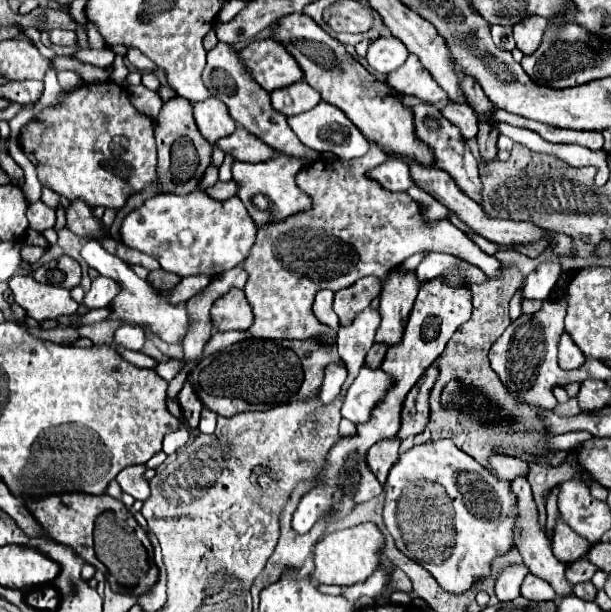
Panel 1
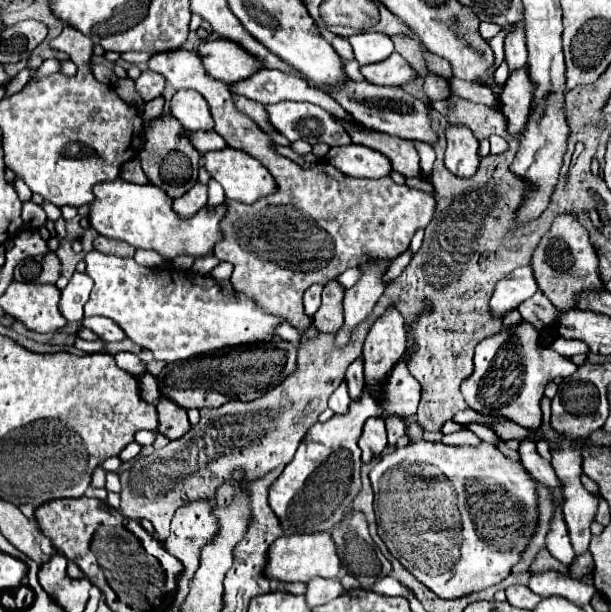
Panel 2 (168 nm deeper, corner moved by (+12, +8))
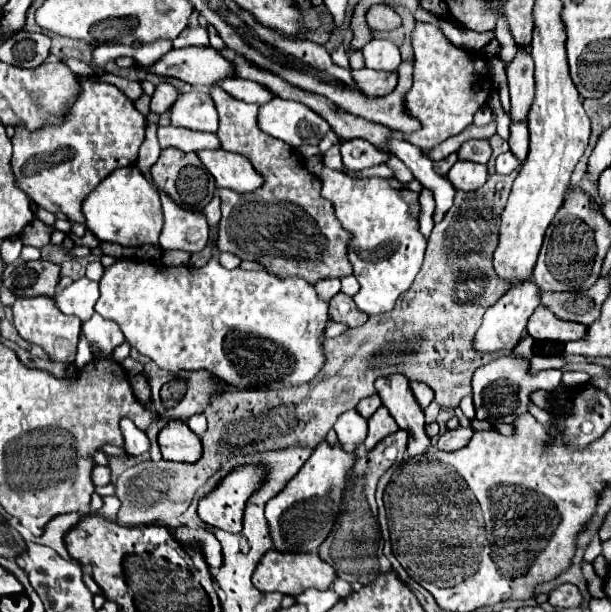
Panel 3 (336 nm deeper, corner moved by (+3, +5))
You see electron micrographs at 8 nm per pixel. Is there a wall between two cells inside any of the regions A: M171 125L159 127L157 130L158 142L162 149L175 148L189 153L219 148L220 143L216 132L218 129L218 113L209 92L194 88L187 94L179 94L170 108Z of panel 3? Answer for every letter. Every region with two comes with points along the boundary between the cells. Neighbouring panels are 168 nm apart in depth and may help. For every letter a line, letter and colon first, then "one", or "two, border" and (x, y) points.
A: two, border (171, 125), (193, 129), (215, 133)

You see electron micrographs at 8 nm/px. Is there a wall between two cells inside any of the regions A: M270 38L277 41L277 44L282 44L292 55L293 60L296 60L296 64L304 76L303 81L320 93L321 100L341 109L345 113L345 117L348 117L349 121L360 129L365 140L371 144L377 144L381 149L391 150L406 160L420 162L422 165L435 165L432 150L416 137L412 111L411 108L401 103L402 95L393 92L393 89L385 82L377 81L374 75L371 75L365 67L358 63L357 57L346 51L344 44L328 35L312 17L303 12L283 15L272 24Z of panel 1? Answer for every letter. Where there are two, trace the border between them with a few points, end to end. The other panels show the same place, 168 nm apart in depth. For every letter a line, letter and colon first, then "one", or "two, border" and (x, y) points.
A: one

